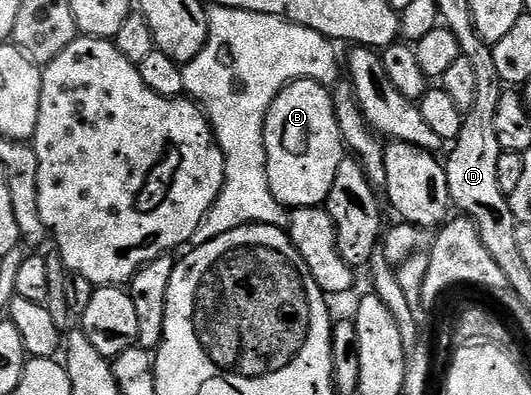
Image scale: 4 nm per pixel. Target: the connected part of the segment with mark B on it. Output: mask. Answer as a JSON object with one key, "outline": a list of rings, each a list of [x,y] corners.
{"outline":[[[291,81],[276,95],[276,99],[266,110],[266,126],[262,136],[266,144],[266,166],[268,167],[268,187],[281,205],[290,209],[321,206],[332,182],[336,179],[336,167],[340,167],[344,156],[344,146],[340,127],[336,123],[334,98],[331,90],[318,81]]]}

